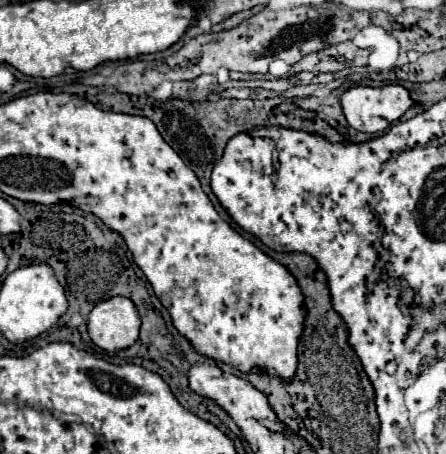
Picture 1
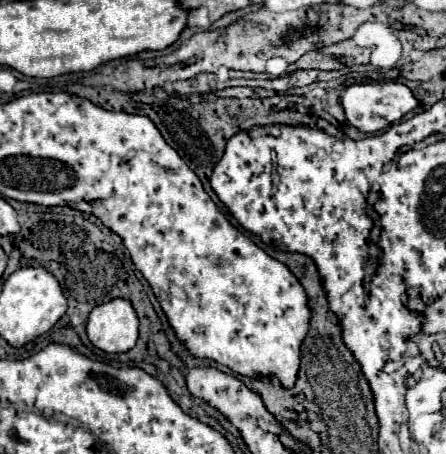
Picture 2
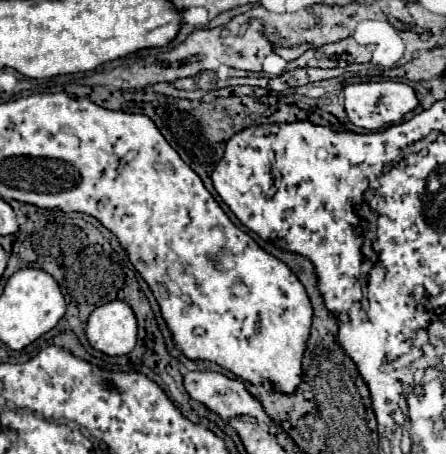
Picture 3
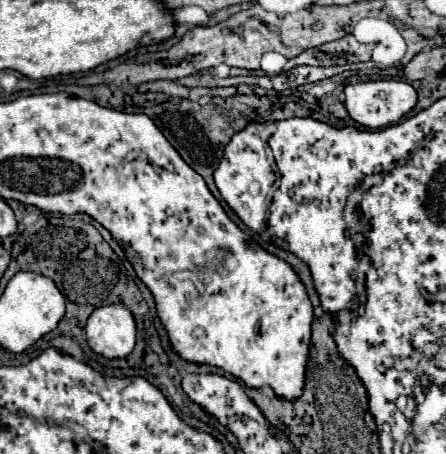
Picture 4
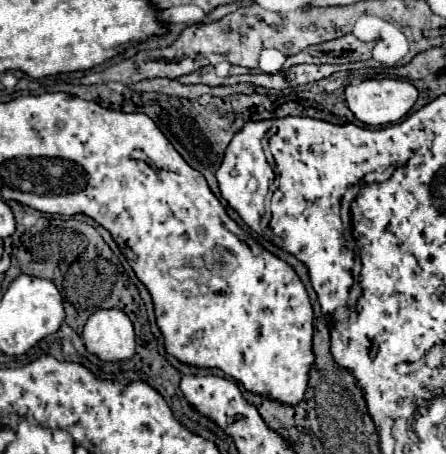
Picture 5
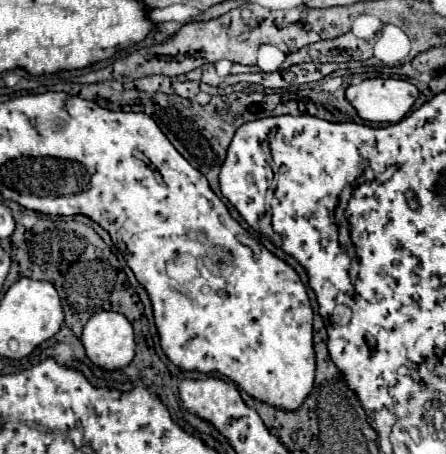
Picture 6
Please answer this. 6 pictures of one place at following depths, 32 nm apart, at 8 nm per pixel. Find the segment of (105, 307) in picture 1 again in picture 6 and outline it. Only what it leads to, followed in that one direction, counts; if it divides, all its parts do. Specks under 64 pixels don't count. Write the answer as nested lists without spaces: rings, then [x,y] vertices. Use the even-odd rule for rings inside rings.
[[[118,312],[94,314],[86,322],[80,340],[90,362],[102,370],[120,370],[134,358],[132,324]]]

